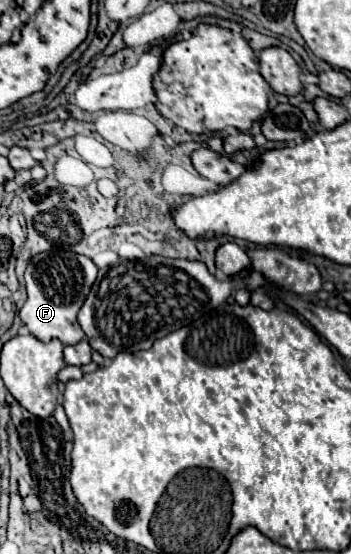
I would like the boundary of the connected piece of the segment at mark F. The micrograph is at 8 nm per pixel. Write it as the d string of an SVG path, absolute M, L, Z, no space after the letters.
M53 249L35 255L25 271L27 301L19 311L21 321L39 341L47 343L51 339L59 339L63 345L79 343L85 337L85 333L77 323L77 311L81 309L95 277L97 267L85 255L77 255L65 249Z

